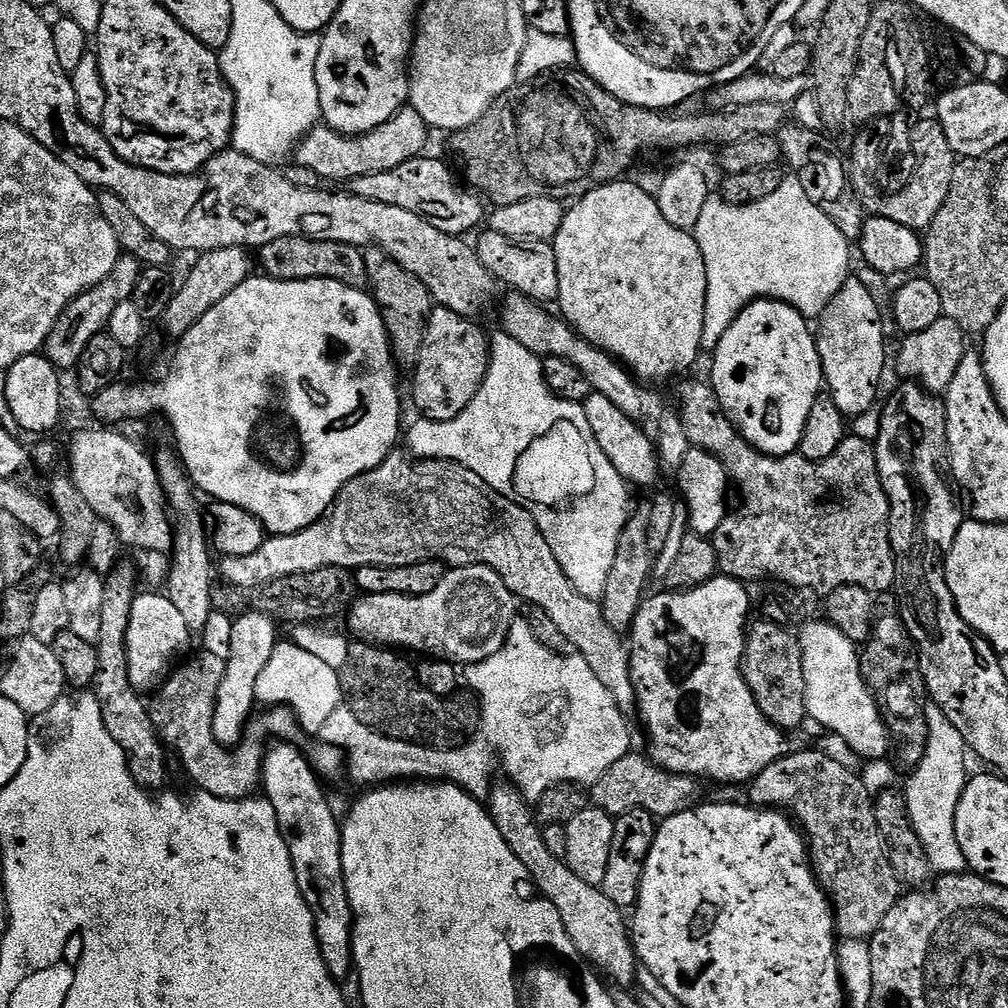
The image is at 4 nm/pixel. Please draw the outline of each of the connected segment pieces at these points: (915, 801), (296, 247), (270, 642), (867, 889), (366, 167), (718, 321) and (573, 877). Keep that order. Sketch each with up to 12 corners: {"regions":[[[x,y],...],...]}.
{"regions":[[[925,703],[926,748],[902,791],[933,873],[969,871],[954,830],[966,745]],[[305,236],[258,249],[274,280],[368,288],[363,251]],[[235,617],[212,736],[227,749],[257,707],[255,683],[278,643],[277,621]],[[780,756],[749,805],[798,825],[837,937],[867,941],[902,895],[861,777]],[[410,106],[361,136],[317,126],[295,163],[321,181],[386,174],[425,151]],[[795,178],[708,199],[700,347],[755,300],[818,318],[849,240]],[[493,783],[498,834],[601,977],[636,984],[625,913],[550,854],[529,801]]]}

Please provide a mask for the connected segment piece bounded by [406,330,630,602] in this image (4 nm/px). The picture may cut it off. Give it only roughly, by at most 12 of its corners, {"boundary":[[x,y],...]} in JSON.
{"boundary":[[491,333],[488,373],[408,448],[532,515],[597,602],[626,482],[552,395],[541,357]]}

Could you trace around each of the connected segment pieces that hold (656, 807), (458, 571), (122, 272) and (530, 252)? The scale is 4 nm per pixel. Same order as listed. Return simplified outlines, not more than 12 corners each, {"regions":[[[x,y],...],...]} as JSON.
{"regions":[[[636,750],[590,786],[591,807],[667,818],[701,803],[701,781]],[[494,570],[430,594],[361,595],[361,641],[467,666],[502,650],[512,593]],[[121,255],[98,286],[78,294],[42,349],[75,369],[90,338],[131,300],[142,266]],[[481,231],[485,270],[541,306],[559,301],[549,241]]]}

